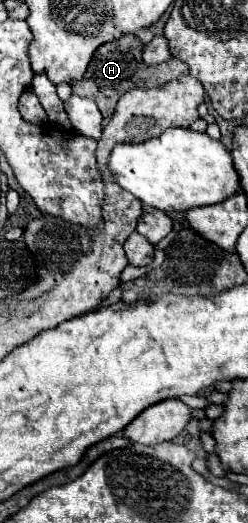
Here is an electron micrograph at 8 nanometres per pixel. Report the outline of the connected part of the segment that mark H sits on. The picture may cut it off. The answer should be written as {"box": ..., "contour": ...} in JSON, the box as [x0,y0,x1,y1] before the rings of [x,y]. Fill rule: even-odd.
{"box":[71,35,189,119],"contour":[[[123,35],[121,41],[103,43],[93,53],[93,59],[91,59],[91,63],[89,63],[83,79],[71,83],[73,93],[93,99],[97,103],[99,111],[103,113],[103,117],[107,119],[107,117],[113,115],[119,97],[123,93],[127,93],[129,89],[135,89],[135,87],[159,87],[159,85],[165,85],[167,81],[177,79],[179,75],[183,75],[183,73],[189,71],[189,65],[181,63],[177,57],[171,57],[169,61],[165,61],[161,65],[149,67],[141,59],[141,49],[143,49],[143,43],[135,35]]]}

